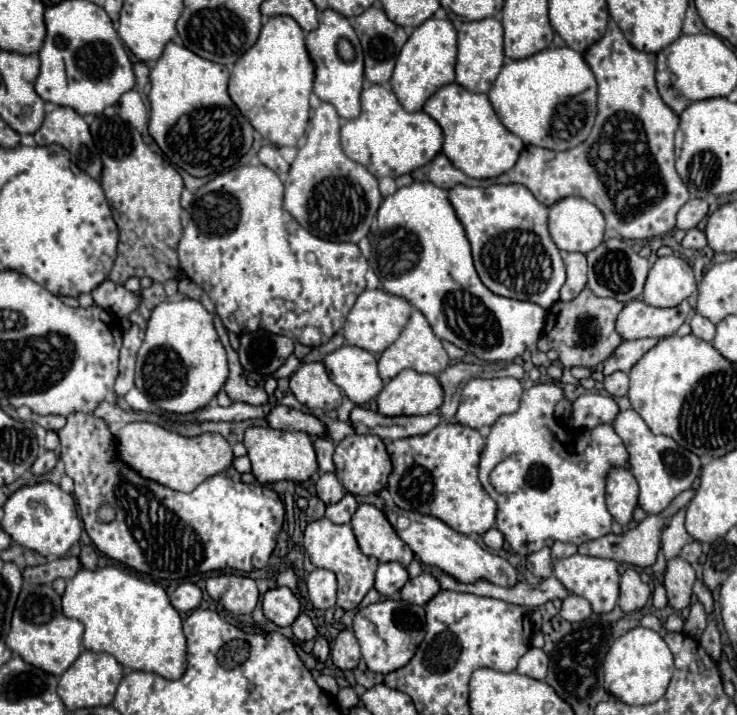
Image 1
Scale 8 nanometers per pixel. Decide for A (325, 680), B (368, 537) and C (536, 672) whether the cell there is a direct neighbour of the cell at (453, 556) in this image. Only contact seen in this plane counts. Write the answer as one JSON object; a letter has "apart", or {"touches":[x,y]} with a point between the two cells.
{"A":"apart","B":{"touches":[406,543]},"C":"apart"}

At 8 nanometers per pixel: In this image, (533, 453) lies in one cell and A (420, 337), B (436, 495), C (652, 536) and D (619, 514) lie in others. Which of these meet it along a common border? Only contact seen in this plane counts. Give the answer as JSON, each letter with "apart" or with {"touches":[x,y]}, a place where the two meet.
{"A":"apart","B":{"touches":[491,498]},"C":{"touches":[594,538]},"D":{"touches":[605,489]}}

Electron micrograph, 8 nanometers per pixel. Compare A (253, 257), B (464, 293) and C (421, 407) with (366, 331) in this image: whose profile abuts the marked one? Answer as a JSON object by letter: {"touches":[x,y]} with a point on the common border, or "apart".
{"A":{"touches":[351,308]},"B":{"touches":[399,296]},"C":"apart"}

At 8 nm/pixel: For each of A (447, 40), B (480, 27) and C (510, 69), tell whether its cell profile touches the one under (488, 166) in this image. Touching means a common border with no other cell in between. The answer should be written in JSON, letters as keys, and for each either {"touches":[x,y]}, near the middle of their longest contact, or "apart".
{"A":{"touches":[435,91]},"B":{"touches":[469,90]},"C":{"touches":[502,122]}}

